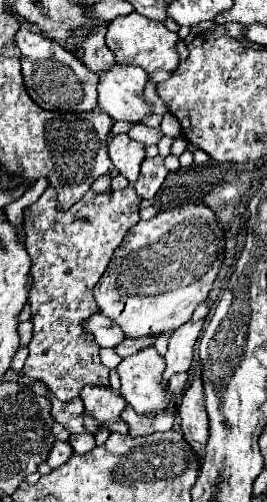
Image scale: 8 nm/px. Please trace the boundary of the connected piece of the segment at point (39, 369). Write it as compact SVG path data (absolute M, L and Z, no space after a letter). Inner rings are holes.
M52 186L26 208L26 250L32 258L30 276L34 280L28 302L32 306L34 336L28 344L28 360L24 374L44 382L58 400L70 402L80 396L86 384L108 386L108 368L100 362L100 346L84 328L86 318L100 312L94 302L94 286L108 268L114 250L124 240L126 232L138 224L140 196L134 188L94 192L88 190L70 210L58 210L56 190Z

